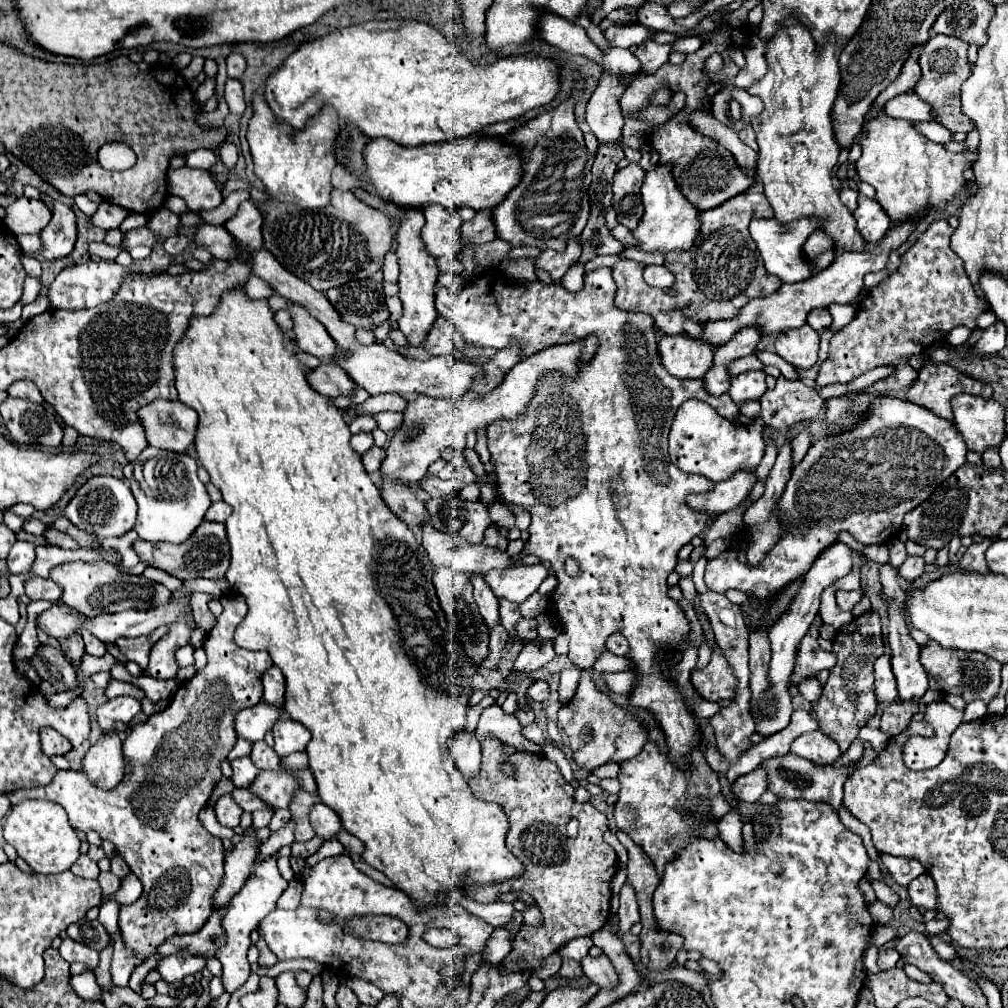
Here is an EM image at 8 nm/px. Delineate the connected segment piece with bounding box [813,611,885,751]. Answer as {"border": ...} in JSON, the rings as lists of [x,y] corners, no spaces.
{"border":[[[869,611],[843,625],[833,639],[833,653],[837,655],[837,665],[835,669],[831,669],[821,699],[813,703],[813,715],[817,717],[821,731],[829,735],[841,751],[847,751],[849,745],[855,741],[859,729],[875,715],[879,705],[873,687],[873,663],[885,653],[879,613]]]}

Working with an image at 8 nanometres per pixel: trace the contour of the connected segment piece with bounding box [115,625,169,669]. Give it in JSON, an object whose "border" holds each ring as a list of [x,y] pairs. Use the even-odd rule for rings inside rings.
{"border":[[[161,625],[157,627],[153,633],[149,635],[143,635],[143,637],[119,637],[115,641],[115,645],[119,647],[119,651],[129,659],[129,661],[135,661],[141,669],[147,667],[147,661],[149,661],[149,651],[151,647],[169,633],[169,625]]]}

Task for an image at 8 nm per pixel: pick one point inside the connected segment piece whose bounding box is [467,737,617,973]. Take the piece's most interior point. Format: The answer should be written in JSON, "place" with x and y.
{"place":[570,878]}

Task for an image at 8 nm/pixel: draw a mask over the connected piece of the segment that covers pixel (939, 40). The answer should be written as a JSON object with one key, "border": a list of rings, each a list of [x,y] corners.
{"border":[[[935,35],[927,41],[927,45],[923,47],[923,53],[919,57],[919,65],[921,65],[921,79],[919,83],[915,85],[915,93],[933,107],[935,111],[935,119],[937,123],[945,125],[949,131],[957,133],[957,131],[973,131],[975,125],[973,121],[963,113],[961,109],[961,101],[957,99],[959,97],[959,91],[961,91],[961,85],[963,81],[969,77],[971,73],[971,65],[967,61],[967,47],[965,41],[957,41],[957,37],[949,37],[949,35]]]}

